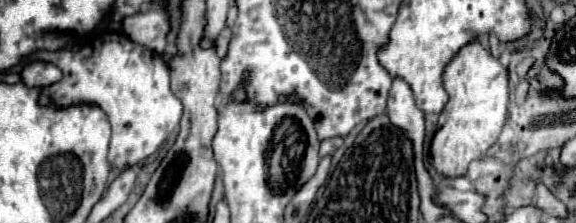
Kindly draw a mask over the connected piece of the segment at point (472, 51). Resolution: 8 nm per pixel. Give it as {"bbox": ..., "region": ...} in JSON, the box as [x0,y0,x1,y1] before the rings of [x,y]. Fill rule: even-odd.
{"bbox":[431,40,509,176],"region":[[[471,40],[457,52],[457,56],[445,66],[443,72],[443,88],[449,94],[449,102],[439,116],[439,130],[435,132],[431,144],[431,164],[443,176],[461,176],[467,172],[471,160],[483,156],[499,138],[505,118],[507,118],[507,104],[509,104],[509,72],[507,68],[495,58],[481,40]]]}

